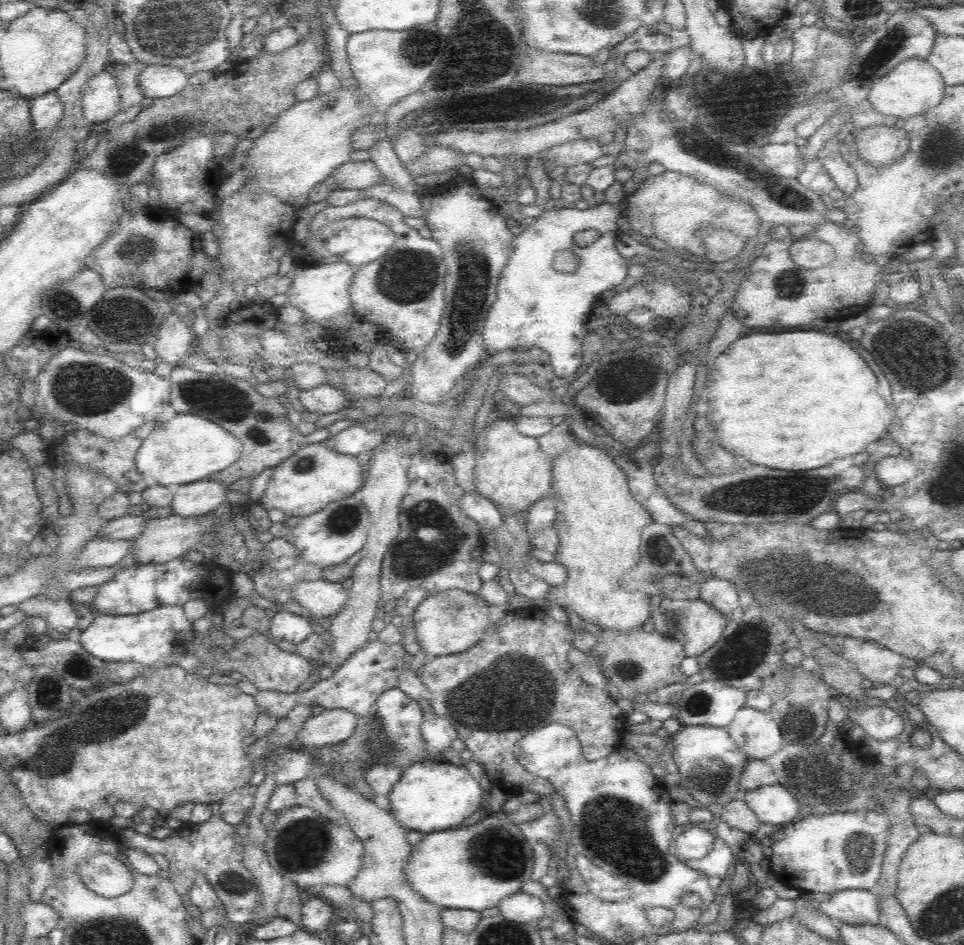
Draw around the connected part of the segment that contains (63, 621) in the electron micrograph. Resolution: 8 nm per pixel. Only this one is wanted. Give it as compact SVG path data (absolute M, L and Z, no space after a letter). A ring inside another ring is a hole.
M36 595L18 607L18 610L30 617L42 617L47 623L47 628L65 635L77 626L79 620L68 597L44 599Z

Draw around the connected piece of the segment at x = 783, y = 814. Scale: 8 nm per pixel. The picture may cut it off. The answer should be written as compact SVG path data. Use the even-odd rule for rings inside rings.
M779 783L748 790L740 798L746 801L761 823L781 827L794 821L798 814L798 800Z

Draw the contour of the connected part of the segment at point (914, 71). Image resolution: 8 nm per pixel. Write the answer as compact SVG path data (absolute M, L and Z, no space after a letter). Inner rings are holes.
M910 58L900 62L886 76L875 82L867 98L880 114L906 119L921 116L926 110L938 106L944 96L945 86L943 76L928 63L927 59Z

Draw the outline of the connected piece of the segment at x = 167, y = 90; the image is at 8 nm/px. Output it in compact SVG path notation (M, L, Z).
M147 65L138 74L138 85L145 97L168 98L189 83L188 75L176 66Z

